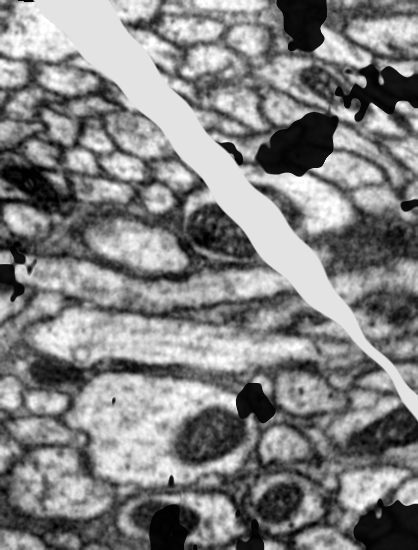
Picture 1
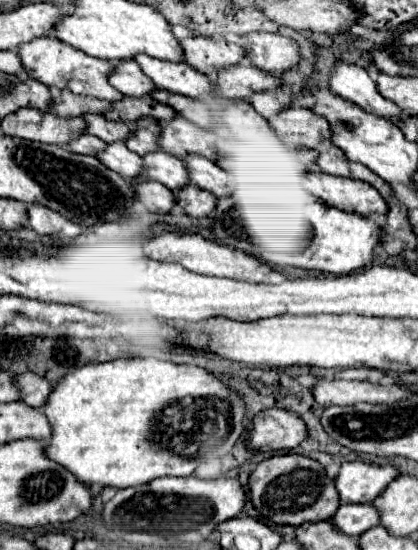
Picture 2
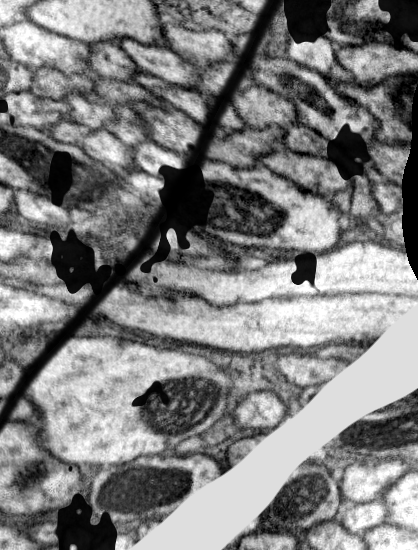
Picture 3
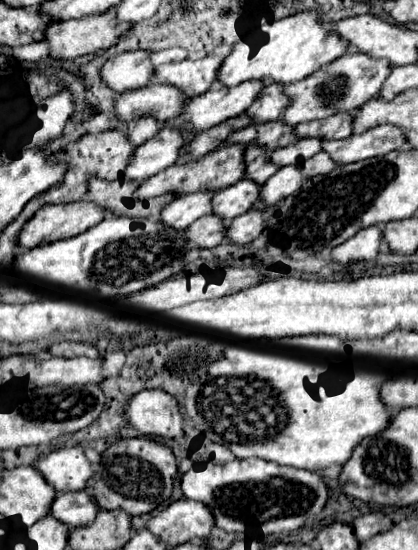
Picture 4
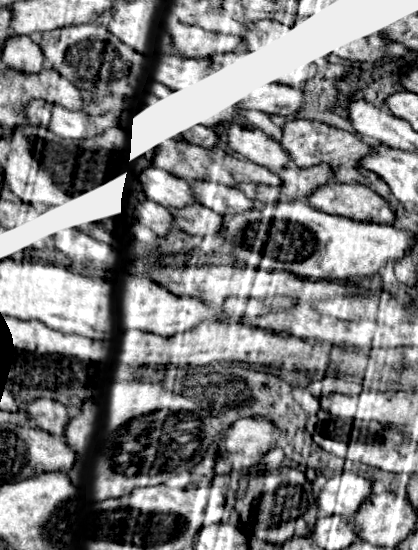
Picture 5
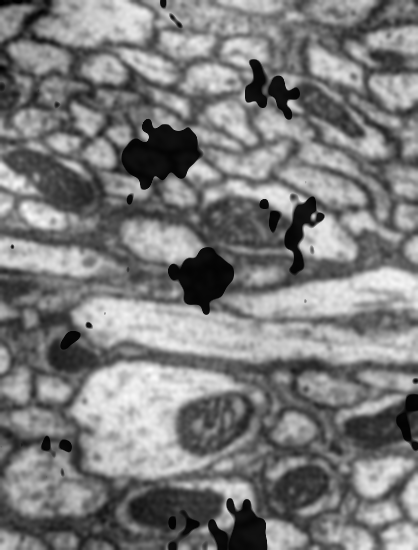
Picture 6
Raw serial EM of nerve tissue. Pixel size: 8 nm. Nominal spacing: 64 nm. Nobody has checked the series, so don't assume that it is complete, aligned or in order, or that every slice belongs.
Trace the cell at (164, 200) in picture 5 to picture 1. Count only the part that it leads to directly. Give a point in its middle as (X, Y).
(121, 165)

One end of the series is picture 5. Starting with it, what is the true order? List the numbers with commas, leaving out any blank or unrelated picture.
5, 4, 2, 3, 6, 1

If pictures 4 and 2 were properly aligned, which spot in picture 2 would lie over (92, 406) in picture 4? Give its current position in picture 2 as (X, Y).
(329, 425)

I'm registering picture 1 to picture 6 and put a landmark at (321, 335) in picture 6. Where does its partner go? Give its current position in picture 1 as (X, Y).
(313, 341)

